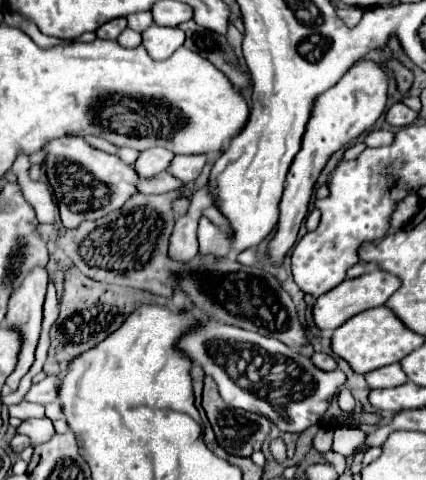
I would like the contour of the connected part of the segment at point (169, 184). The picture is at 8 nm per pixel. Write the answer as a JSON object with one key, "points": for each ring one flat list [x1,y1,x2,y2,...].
{"points":[[162,172,154,178,142,178,138,186,140,186,138,190,142,194,164,194,164,192,170,192,170,190,178,190,184,184,178,178,174,178,170,172]]}

